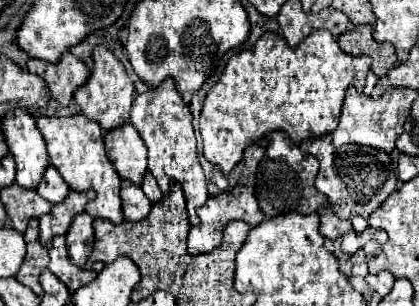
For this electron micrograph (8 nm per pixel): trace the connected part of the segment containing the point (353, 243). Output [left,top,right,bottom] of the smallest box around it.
[341,232,373,254]

